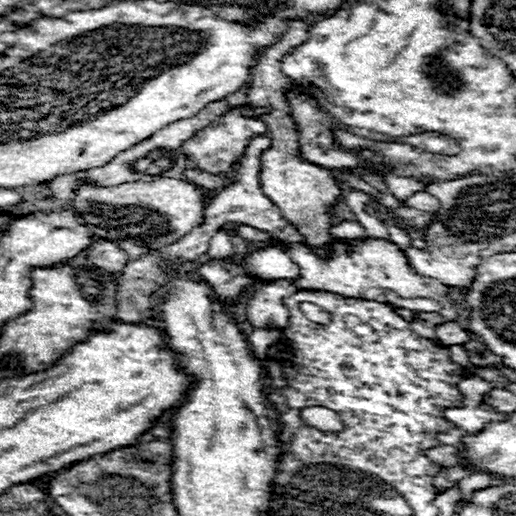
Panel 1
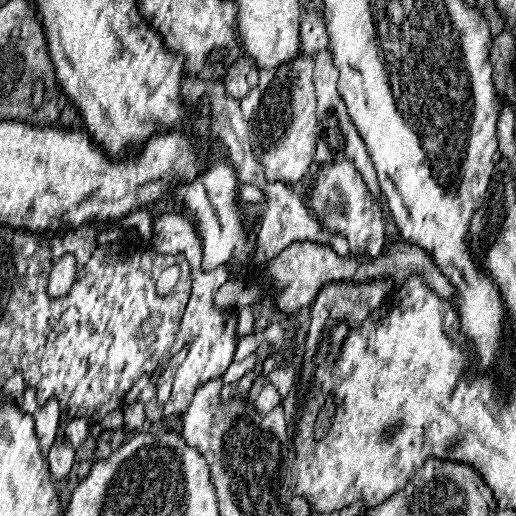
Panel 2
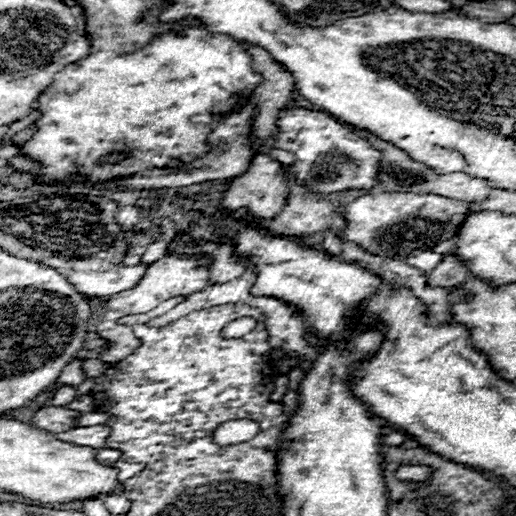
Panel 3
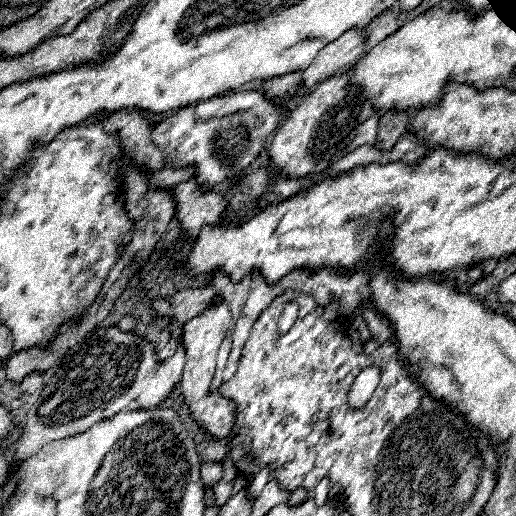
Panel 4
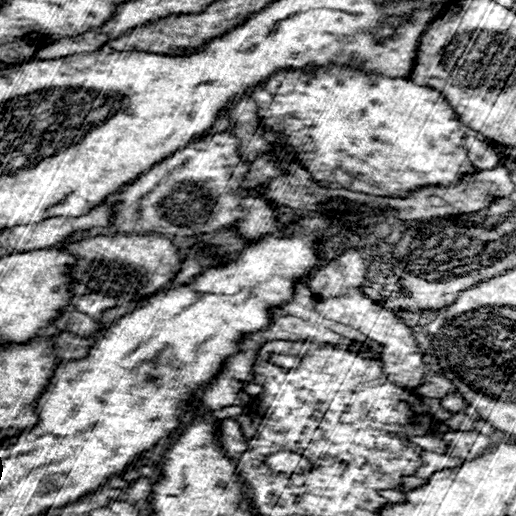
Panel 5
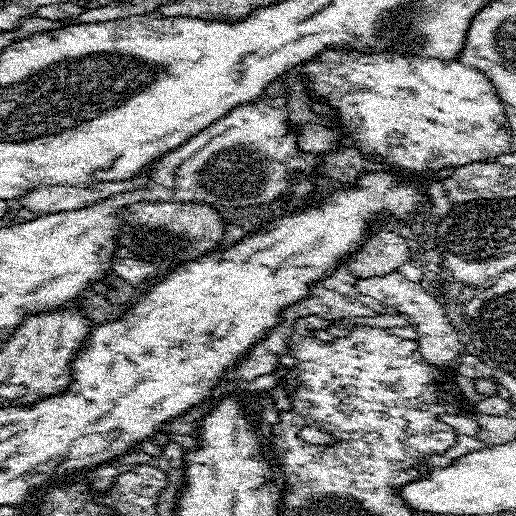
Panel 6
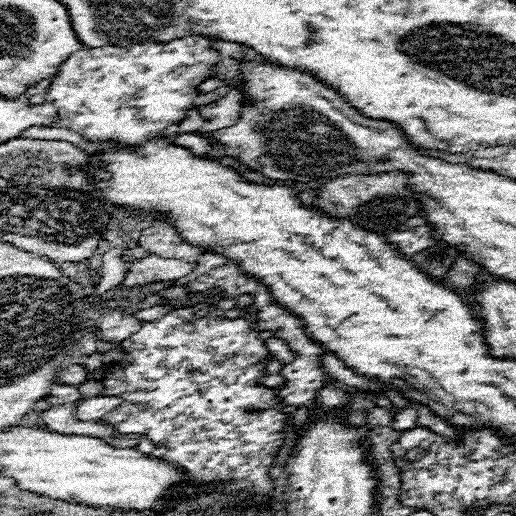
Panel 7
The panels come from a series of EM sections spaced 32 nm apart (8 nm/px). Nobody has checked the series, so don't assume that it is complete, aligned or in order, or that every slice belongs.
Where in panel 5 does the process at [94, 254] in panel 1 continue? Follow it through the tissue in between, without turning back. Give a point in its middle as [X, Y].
[71, 322]

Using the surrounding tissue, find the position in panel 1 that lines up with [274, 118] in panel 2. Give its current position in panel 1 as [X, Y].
[144, 224]

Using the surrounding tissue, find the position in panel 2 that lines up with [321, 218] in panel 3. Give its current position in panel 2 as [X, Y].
[281, 209]

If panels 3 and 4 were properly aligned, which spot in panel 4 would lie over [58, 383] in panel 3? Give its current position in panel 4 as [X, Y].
[207, 485]

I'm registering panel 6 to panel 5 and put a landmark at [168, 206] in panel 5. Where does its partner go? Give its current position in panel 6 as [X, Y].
[210, 173]

